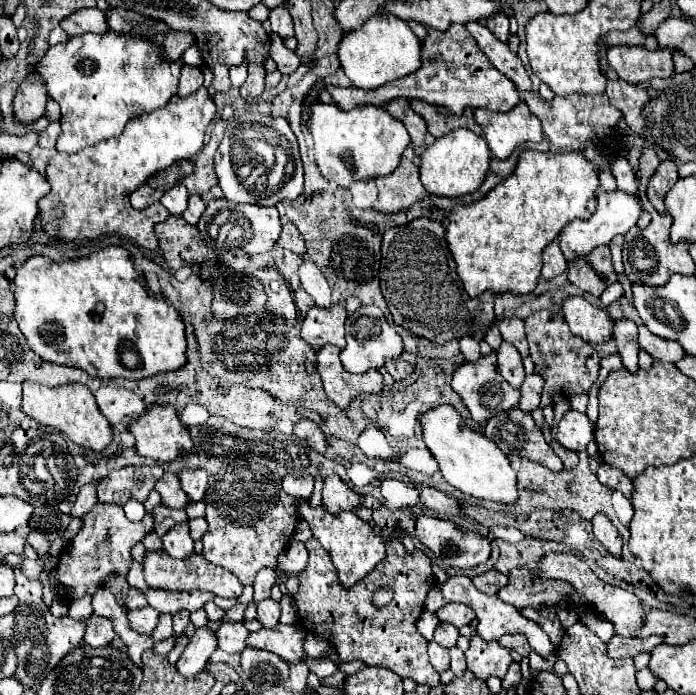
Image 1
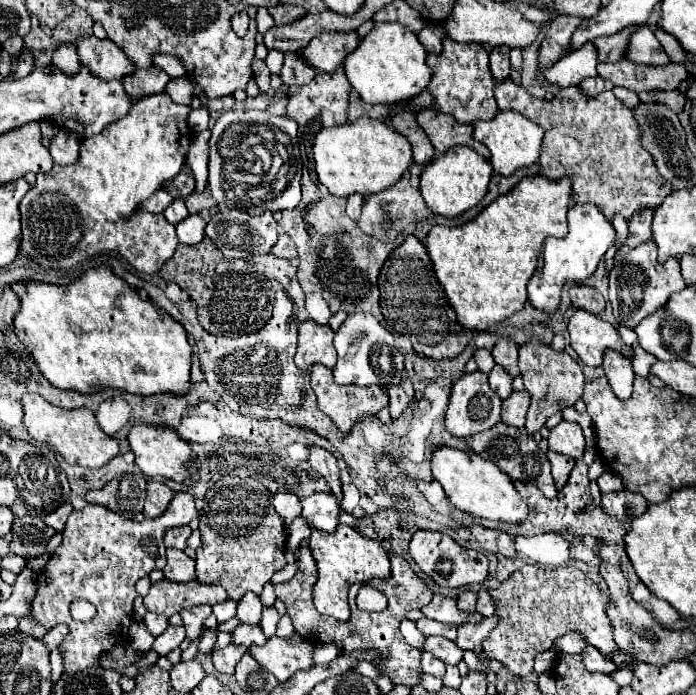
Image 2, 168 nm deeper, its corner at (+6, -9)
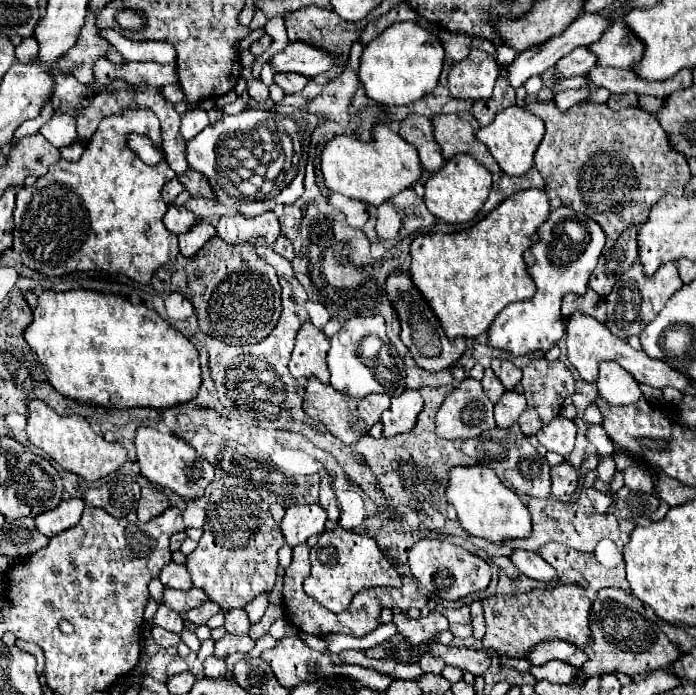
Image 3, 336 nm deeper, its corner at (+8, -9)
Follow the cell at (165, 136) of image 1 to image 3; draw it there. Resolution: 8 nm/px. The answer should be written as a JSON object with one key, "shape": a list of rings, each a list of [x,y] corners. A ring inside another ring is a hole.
{"shape":[[[148,108],[126,110],[124,114],[108,116],[100,122],[78,162],[60,160],[32,186],[20,186],[14,208],[14,250],[22,256],[24,266],[44,276],[64,276],[78,270],[108,270],[126,274],[140,284],[150,284],[152,274],[176,258],[178,240],[176,234],[162,224],[168,206],[160,196],[162,186],[176,178],[176,174],[172,174],[172,168],[164,158],[154,166],[140,162],[128,148],[128,134],[146,134],[154,144],[162,146],[156,114]]]}

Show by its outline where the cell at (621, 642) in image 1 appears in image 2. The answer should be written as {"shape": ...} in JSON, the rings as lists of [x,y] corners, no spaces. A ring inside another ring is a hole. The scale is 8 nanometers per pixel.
{"shape":[[[584,646],[582,650],[582,662],[588,672],[604,672],[610,674],[616,670],[614,662],[604,660],[604,654],[600,650],[594,650],[594,646]]]}

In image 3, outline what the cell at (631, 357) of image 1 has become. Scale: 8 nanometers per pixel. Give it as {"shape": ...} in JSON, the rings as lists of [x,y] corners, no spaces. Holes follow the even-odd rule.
{"shape":[[[616,362],[600,364],[596,386],[598,394],[608,404],[634,404],[642,396],[638,382],[632,382],[632,376],[628,376],[628,372],[622,366],[616,366]]]}

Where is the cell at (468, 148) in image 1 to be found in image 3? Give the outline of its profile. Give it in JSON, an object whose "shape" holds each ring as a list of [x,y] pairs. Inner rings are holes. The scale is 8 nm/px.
{"shape":[[[456,154],[456,158],[450,158],[444,164],[444,168],[432,174],[430,180],[424,184],[426,188],[424,202],[426,202],[426,208],[436,218],[442,218],[444,222],[450,222],[450,224],[460,224],[460,222],[472,220],[476,212],[484,206],[490,186],[492,186],[492,176],[480,162],[476,162],[468,154]]]}

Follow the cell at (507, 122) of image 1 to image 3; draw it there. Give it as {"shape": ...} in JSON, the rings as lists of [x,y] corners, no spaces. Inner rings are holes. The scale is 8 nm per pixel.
{"shape":[[[516,106],[502,110],[488,126],[482,126],[476,132],[476,138],[490,150],[494,160],[500,164],[502,172],[508,176],[520,176],[532,168],[534,152],[536,152],[542,136],[544,136],[544,122],[538,116],[534,116],[522,108],[518,110]]]}

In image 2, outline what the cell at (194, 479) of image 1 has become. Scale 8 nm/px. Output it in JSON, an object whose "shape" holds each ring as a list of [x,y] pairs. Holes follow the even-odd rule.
{"shape":[[[178,492],[168,510],[158,518],[134,522],[106,510],[98,504],[88,504],[70,514],[62,532],[62,544],[50,556],[42,572],[36,574],[36,596],[32,600],[32,618],[46,630],[56,624],[68,626],[68,636],[60,642],[58,650],[64,660],[64,674],[76,674],[84,668],[98,668],[100,656],[112,650],[114,644],[126,644],[128,628],[132,624],[132,604],[136,598],[136,582],[152,570],[166,566],[164,534],[168,528],[186,526],[198,516],[194,498],[188,492]],[[86,598],[96,606],[96,616],[88,622],[78,622],[70,616],[70,604]]]}

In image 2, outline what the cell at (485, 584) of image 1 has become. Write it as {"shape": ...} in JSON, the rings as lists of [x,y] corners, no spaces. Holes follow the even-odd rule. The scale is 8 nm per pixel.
{"shape":[[[464,590],[464,592],[458,596],[456,604],[458,604],[458,608],[460,608],[462,612],[472,614],[472,612],[474,612],[474,606],[476,606],[476,594],[470,592],[470,590]]]}

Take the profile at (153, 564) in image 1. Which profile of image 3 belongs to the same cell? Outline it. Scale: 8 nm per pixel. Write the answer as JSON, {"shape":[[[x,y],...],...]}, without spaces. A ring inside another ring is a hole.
{"shape":[[[164,588],[164,594],[162,594],[162,604],[176,610],[176,612],[186,612],[190,608],[196,608],[196,606],[202,606],[204,602],[208,602],[210,598],[202,592],[202,590],[196,590],[196,588],[190,588],[190,590],[168,590]]]}

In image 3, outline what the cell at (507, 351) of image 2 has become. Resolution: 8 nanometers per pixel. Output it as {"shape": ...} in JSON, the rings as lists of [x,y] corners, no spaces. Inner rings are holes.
{"shape":[[[494,358],[492,360],[492,370],[500,378],[500,382],[504,384],[506,390],[512,390],[520,382],[520,378],[522,378],[522,370],[518,366],[514,366],[510,360]]]}

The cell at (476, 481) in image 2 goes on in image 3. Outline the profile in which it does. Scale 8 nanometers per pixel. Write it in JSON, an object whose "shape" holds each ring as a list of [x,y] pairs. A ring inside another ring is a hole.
{"shape":[[[452,466],[448,470],[446,498],[456,508],[458,520],[464,530],[490,542],[500,542],[506,538],[528,538],[532,530],[530,512],[522,504],[520,496],[508,490],[488,466]]]}

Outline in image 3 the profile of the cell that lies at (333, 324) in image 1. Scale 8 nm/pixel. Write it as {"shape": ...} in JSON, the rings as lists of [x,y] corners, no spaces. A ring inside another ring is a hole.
{"shape":[[[304,322],[296,336],[296,346],[292,352],[292,360],[288,364],[294,378],[310,378],[316,376],[322,382],[328,382],[328,366],[326,352],[330,348],[330,340],[322,330],[318,330],[312,322]]]}

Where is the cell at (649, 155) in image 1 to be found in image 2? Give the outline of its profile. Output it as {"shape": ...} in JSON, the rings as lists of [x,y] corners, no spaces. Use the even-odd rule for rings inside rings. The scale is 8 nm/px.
{"shape":[[[504,80],[504,82],[494,84],[494,96],[496,96],[500,110],[520,112],[522,116],[530,118],[534,124],[546,130],[542,152],[538,158],[538,164],[542,166],[542,176],[546,176],[548,180],[560,180],[564,176],[570,178],[572,180],[572,198],[576,202],[590,202],[598,206],[598,210],[610,222],[616,214],[622,214],[628,220],[632,218],[634,212],[640,212],[646,208],[656,210],[662,204],[662,200],[674,190],[674,186],[658,172],[650,152],[642,148],[640,144],[642,132],[638,128],[634,112],[628,106],[624,106],[612,92],[602,92],[594,98],[588,98],[580,92],[578,86],[570,86],[570,88],[558,90],[554,98],[544,100],[544,98],[530,96],[522,86],[514,84],[512,80]]]}

